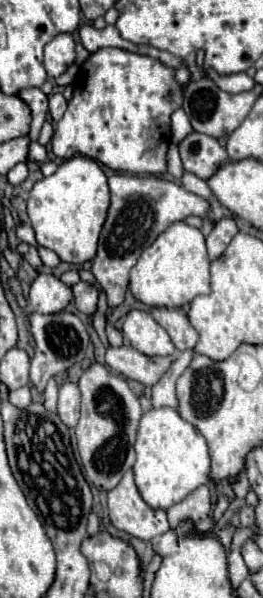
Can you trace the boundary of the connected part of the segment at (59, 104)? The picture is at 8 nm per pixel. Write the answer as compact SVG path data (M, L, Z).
M54 93L50 95L50 115L54 121L60 121L62 115L66 111L66 99L62 93Z

